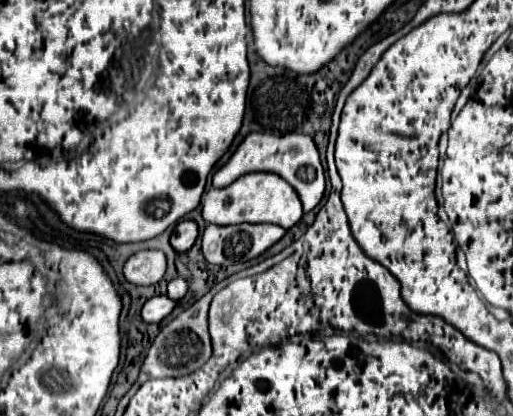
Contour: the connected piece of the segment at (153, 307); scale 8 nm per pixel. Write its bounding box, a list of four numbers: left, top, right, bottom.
[140,295,176,323]

